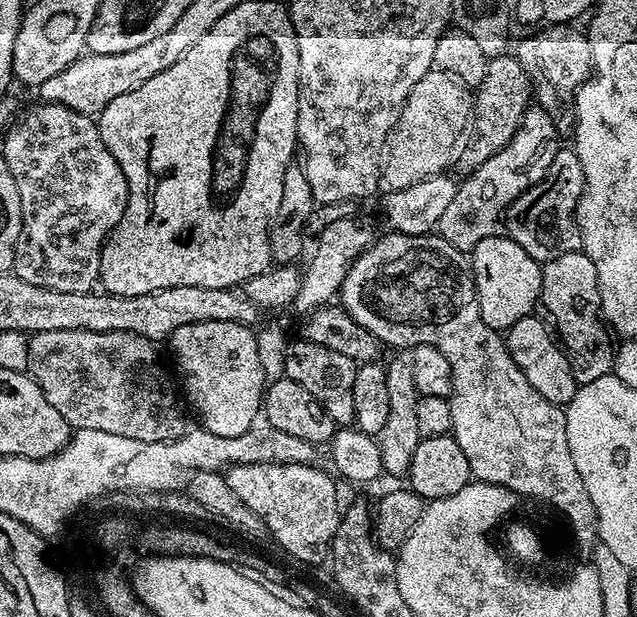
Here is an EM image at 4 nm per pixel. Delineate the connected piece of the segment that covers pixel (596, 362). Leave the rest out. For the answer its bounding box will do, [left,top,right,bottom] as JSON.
[538,250,614,385]

